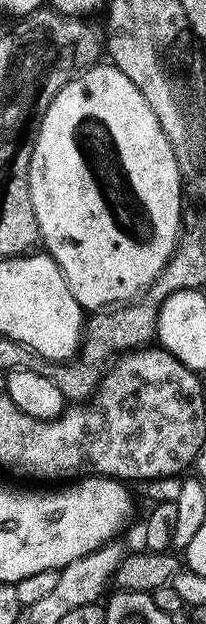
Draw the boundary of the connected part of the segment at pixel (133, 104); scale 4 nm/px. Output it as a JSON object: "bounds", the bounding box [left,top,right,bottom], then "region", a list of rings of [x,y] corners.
{"bounds":[29,64,183,312],"region":[[[112,64],[82,69],[51,100],[29,161],[29,191],[44,249],[57,261],[75,300],[89,312],[116,308],[141,297],[165,270],[183,233],[181,169],[143,92]]]}

